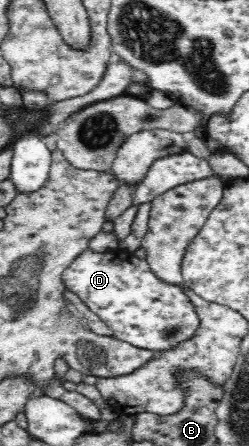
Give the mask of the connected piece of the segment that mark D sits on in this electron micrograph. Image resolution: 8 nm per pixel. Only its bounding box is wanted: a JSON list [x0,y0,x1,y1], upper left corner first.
[62,249,200,353]

